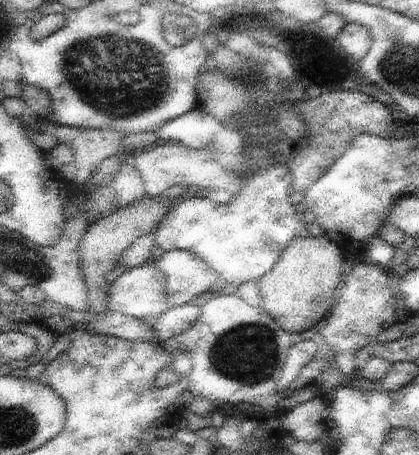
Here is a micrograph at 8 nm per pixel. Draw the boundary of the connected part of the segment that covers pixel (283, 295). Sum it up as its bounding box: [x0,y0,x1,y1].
[256,235,345,333]

